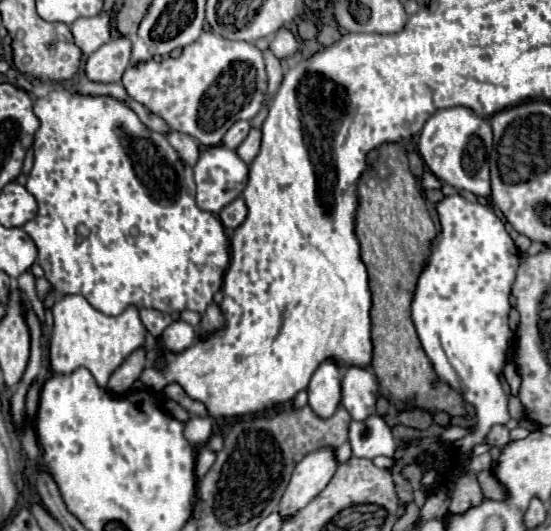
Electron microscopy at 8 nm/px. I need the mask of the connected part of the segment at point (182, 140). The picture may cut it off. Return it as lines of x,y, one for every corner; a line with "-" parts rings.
170,132
168,134
168,142
172,144
172,148
178,152
178,156
188,164
188,166
194,166
198,162
198,154
200,154
200,148
198,148
198,142
188,136
188,134
180,134
180,132

